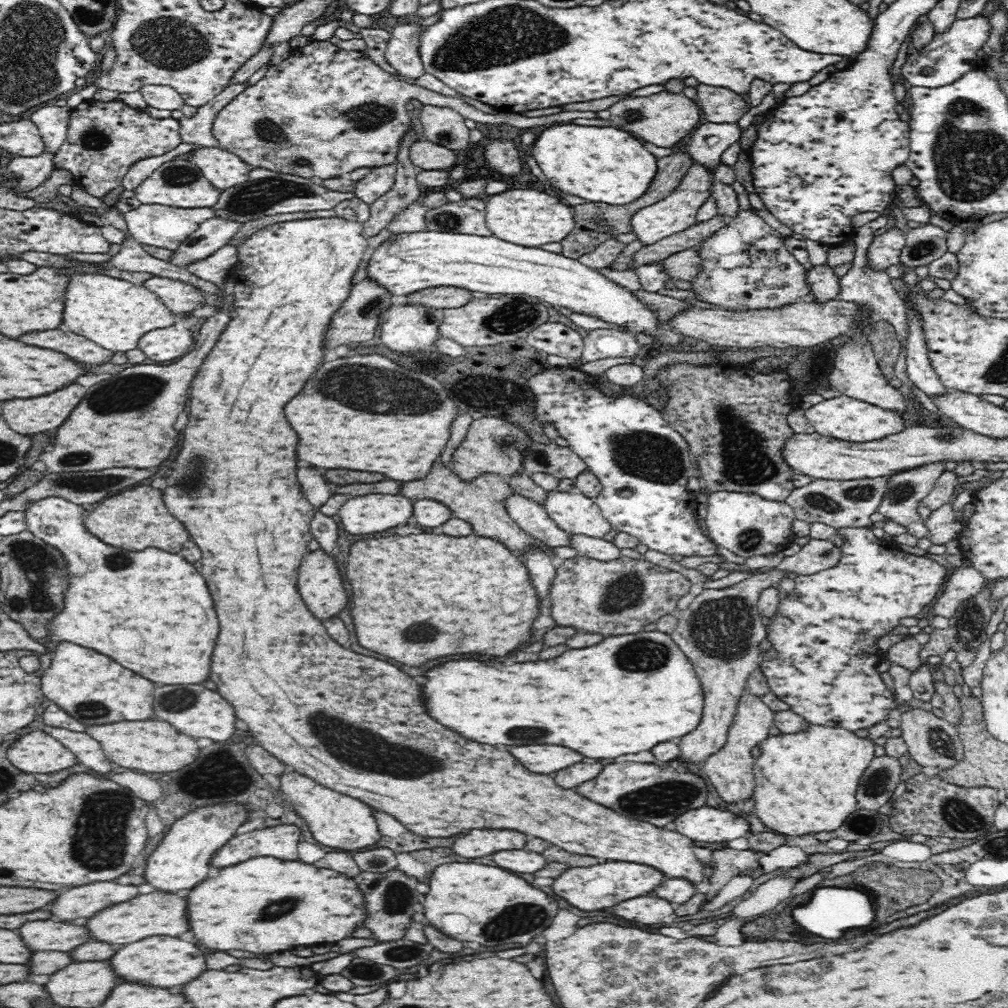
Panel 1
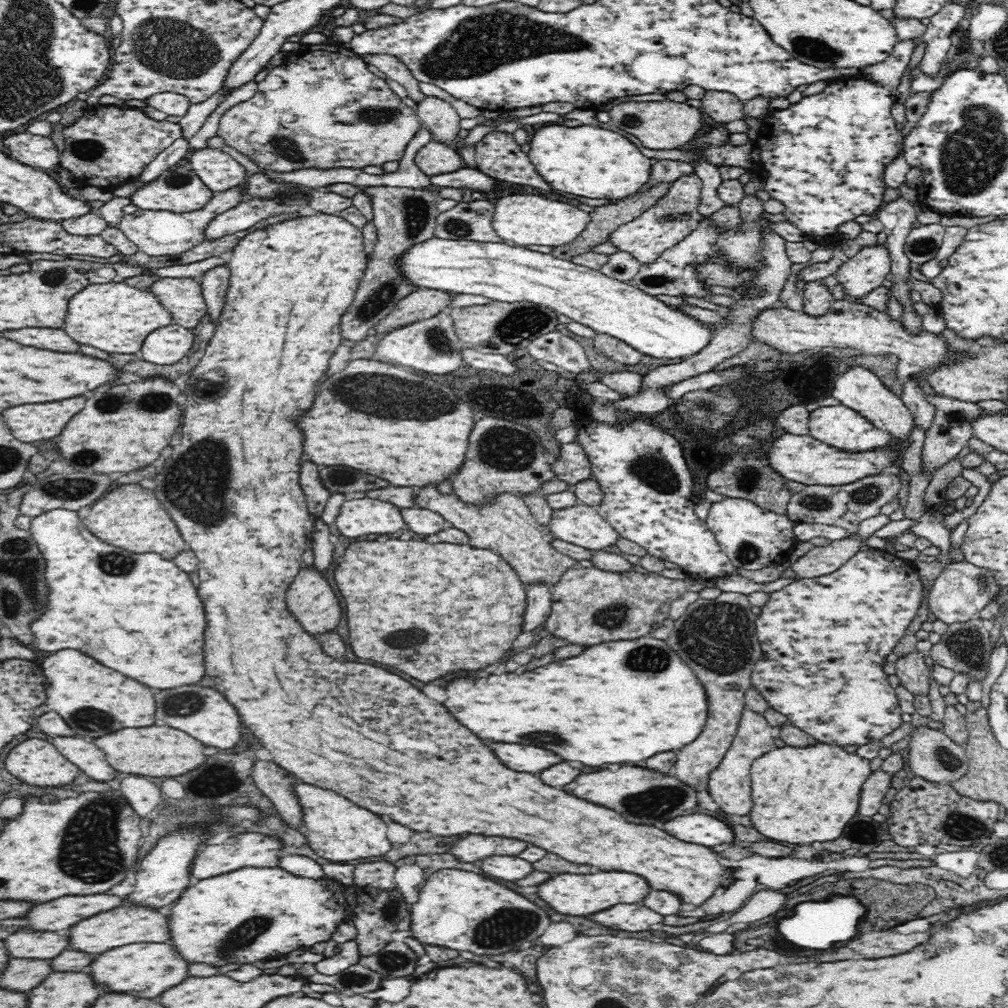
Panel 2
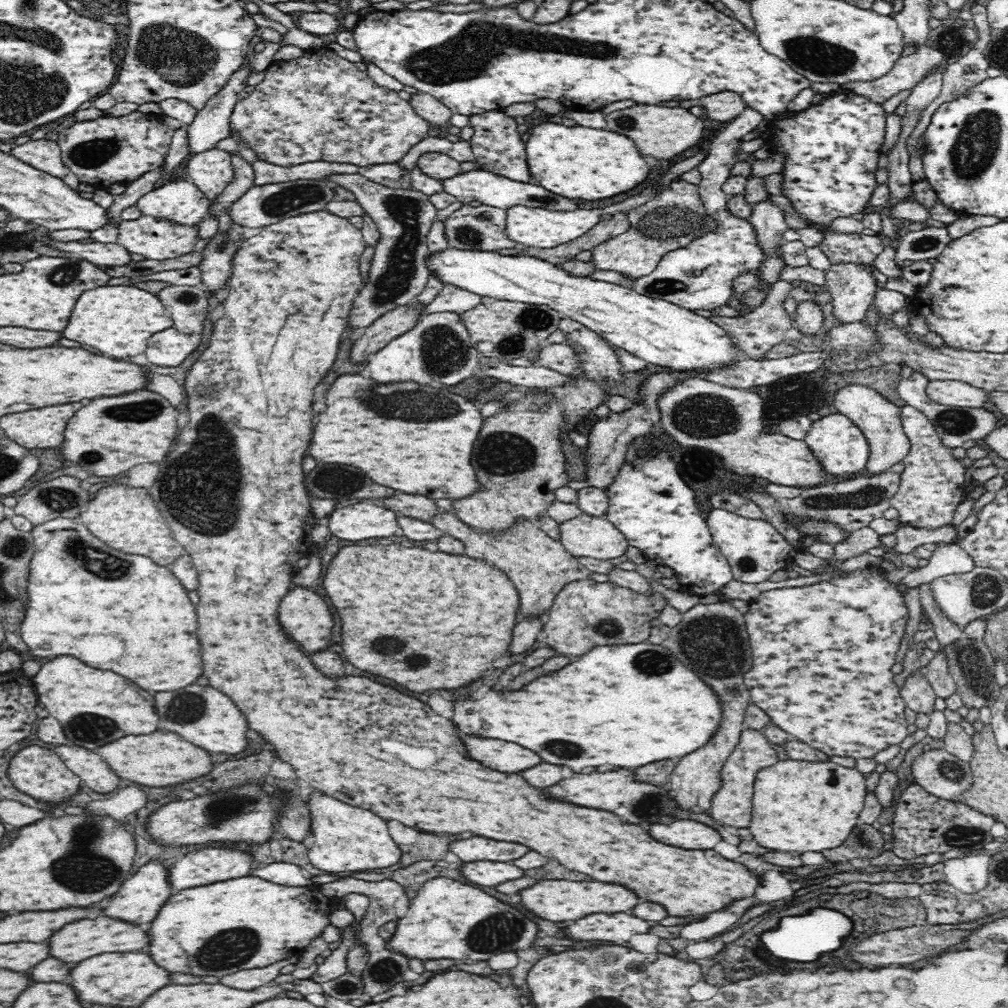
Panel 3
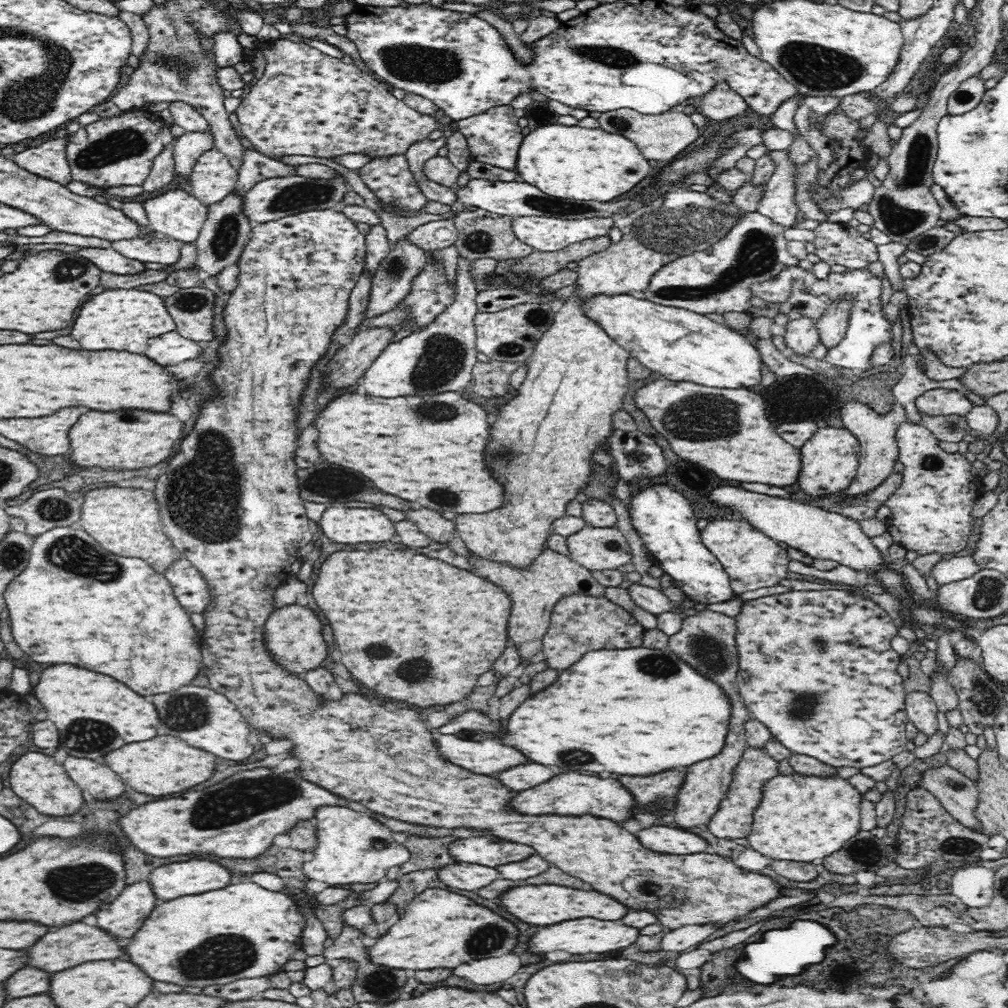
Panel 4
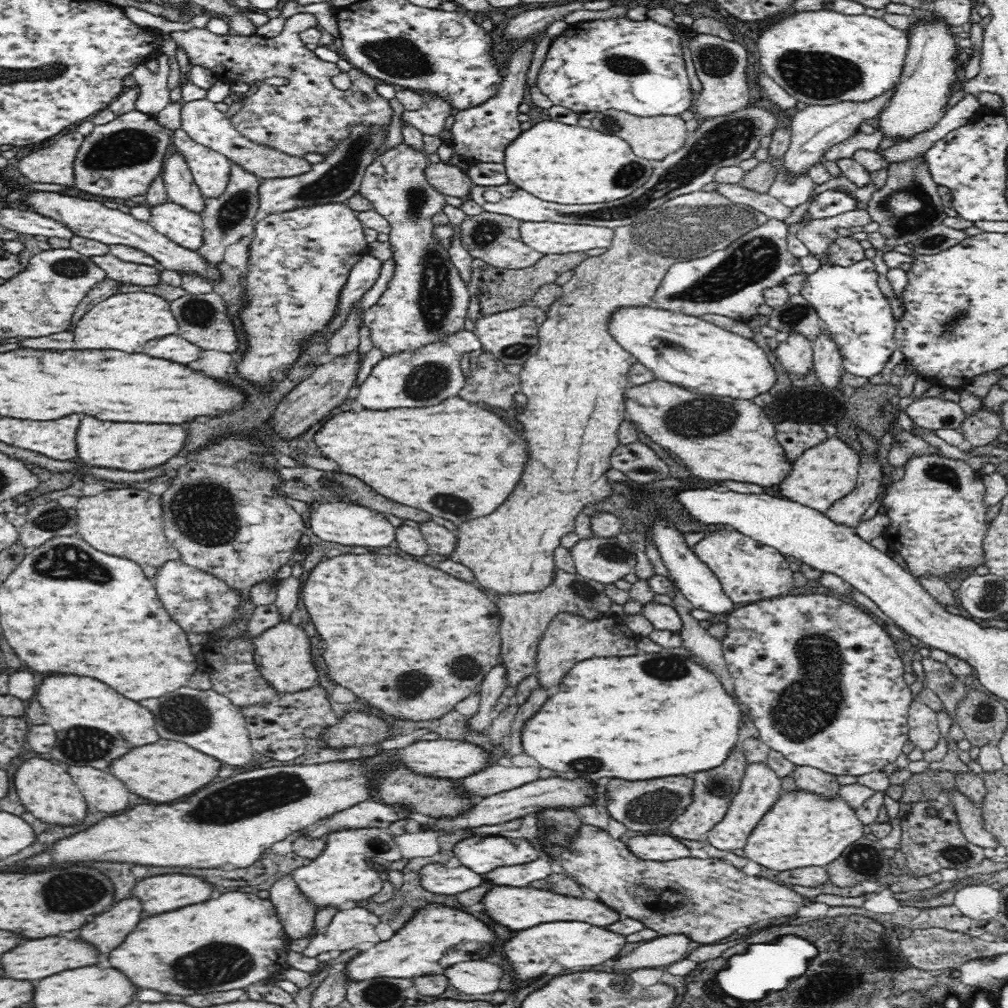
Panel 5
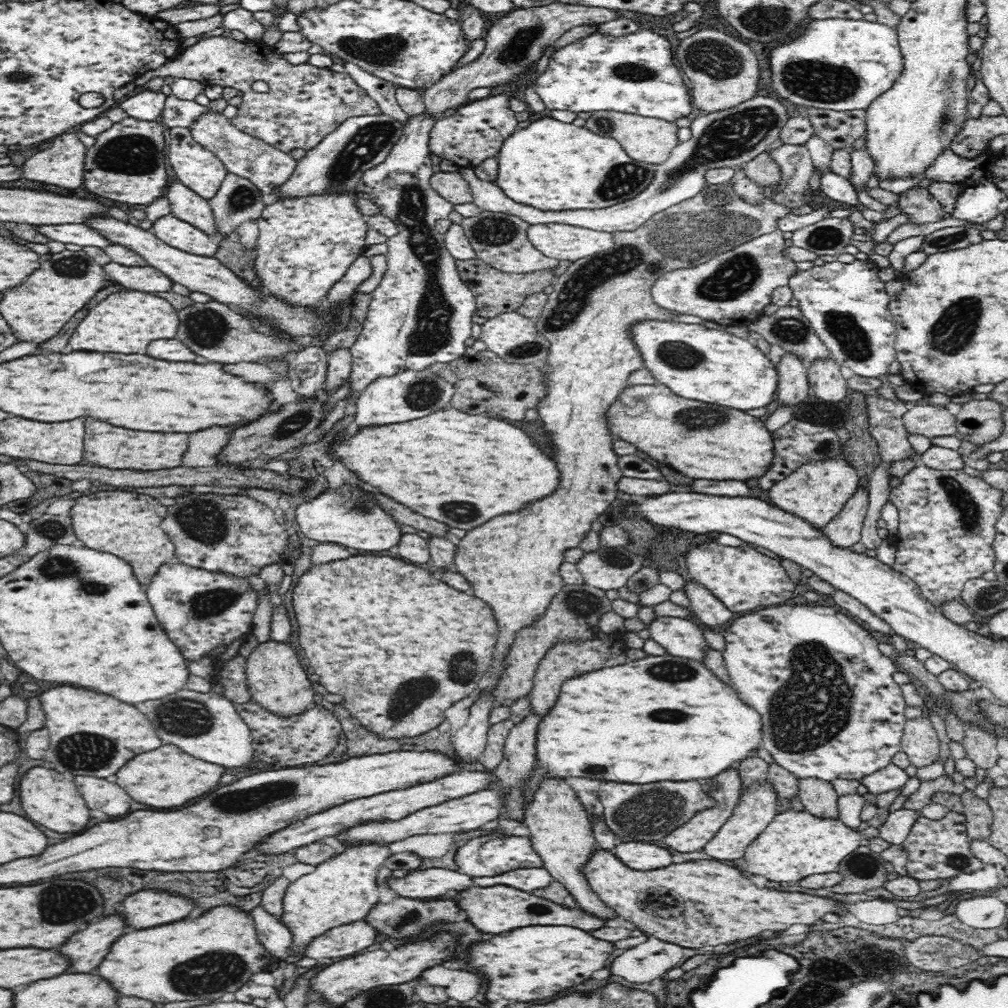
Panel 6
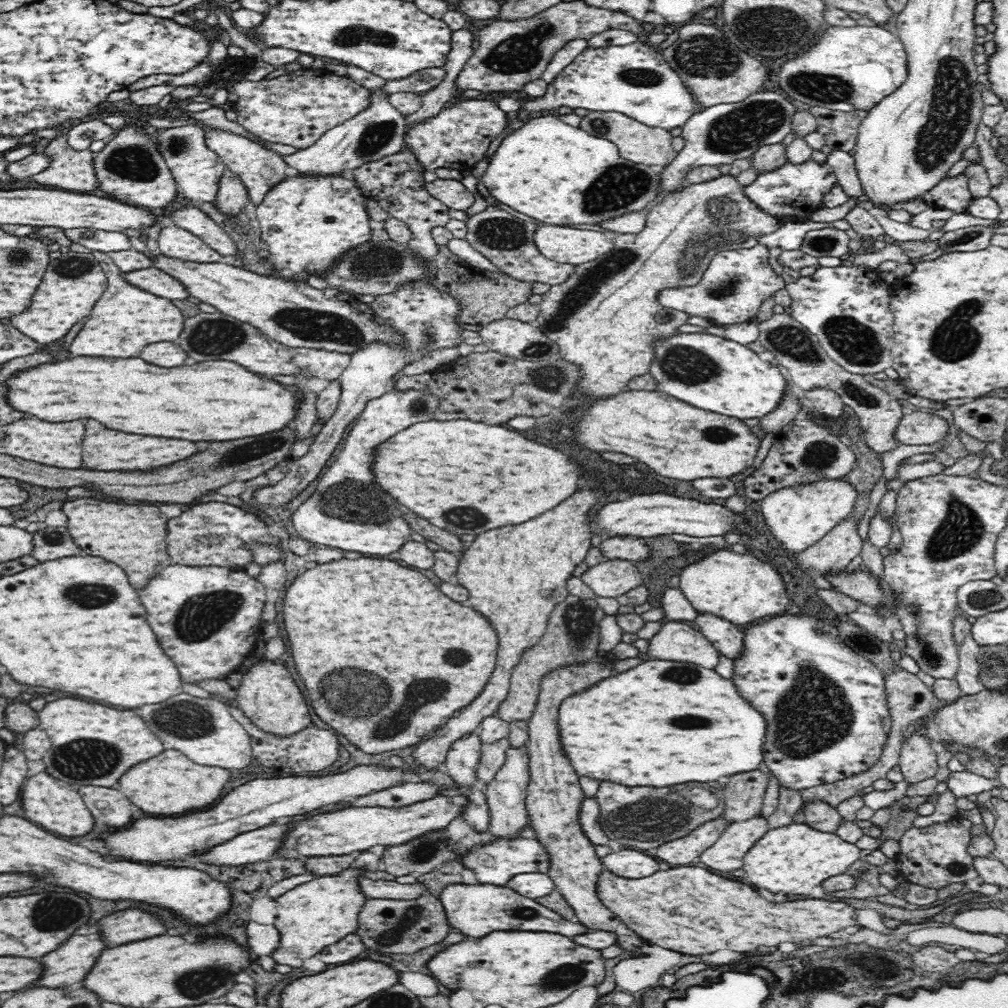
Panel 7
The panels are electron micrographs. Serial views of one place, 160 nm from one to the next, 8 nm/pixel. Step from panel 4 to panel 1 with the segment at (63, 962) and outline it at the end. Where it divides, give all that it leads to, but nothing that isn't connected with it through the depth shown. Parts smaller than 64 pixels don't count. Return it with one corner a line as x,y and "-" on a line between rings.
155,890
148,894
138,895
109,906
86,922
90,940
108,942
118,946
142,940
150,936
179,937
188,932
188,916
186,916
186,902
176,895
176,892

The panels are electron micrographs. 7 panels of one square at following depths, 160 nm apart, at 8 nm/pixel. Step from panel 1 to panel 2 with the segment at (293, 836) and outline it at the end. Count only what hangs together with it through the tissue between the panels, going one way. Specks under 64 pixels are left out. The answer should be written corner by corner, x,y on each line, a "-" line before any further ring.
238,831
238,834
233,837
226,838
223,844
207,845
204,850
198,851
191,864
191,876
195,881
240,870
244,866
276,867
282,857
278,856
280,848
282,848
282,841
275,836

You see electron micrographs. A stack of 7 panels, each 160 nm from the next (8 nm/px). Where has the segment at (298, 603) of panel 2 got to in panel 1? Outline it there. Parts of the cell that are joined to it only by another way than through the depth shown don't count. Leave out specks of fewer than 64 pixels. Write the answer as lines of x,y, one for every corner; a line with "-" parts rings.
322,552
308,554
298,572
298,590
312,615
324,622
340,614
348,604
348,592
342,586
342,576
332,556

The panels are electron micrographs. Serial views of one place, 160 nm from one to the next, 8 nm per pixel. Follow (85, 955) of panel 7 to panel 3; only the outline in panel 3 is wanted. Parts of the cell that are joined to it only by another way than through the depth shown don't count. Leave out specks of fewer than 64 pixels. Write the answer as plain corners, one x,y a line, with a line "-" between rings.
150,861
141,866
137,872
130,875
120,886
118,892
113,894
108,906
101,912
110,918
117,918
124,922
131,922
136,926
152,922
160,912
164,903
176,892
168,882
168,864
166,861

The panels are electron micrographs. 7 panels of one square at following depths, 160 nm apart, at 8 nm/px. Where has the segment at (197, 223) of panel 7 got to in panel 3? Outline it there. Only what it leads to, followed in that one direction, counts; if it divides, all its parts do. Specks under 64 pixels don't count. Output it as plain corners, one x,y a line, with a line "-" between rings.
242,64
235,74
230,76
227,86
216,97
212,97
203,110
197,112
195,120
187,125
188,147
190,147
190,156
214,149
217,144
230,136
230,118
236,106
236,102
243,96
246,88
247,79
252,72
251,65

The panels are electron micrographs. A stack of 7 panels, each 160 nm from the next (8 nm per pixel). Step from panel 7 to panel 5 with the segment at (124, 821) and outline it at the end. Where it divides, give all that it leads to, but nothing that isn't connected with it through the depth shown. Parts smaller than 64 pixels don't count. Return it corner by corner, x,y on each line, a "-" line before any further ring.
70,766
68,774
82,790
88,804
100,812
120,812
128,808
128,790
108,770
96,770
90,766

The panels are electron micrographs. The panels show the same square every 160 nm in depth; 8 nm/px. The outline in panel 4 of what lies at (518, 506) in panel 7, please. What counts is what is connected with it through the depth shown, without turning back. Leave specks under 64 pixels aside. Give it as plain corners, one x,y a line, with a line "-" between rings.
462,391
442,394
408,394
396,398
345,393
334,397
316,418
318,450
322,460
352,468
370,478
380,490
432,508
436,512
482,514
496,510
503,503
504,488
496,478
490,478
484,464
484,450
490,442
488,413
464,396

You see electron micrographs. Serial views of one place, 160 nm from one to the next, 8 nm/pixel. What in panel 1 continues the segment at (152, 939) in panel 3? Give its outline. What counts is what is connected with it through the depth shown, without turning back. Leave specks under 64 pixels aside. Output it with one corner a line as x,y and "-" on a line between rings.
260,856
220,870
216,878
206,878
190,889
188,898
189,930
196,946
208,950
248,950
256,954
284,952
294,946
330,944
348,938
354,929
363,926
367,908
363,894
352,877
313,864

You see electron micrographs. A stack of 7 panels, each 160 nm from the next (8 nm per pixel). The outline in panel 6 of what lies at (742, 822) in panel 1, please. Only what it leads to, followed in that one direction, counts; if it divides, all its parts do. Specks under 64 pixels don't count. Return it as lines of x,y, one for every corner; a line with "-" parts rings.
623,840
616,845
614,854
632,870
656,870
672,865
672,854
657,843

